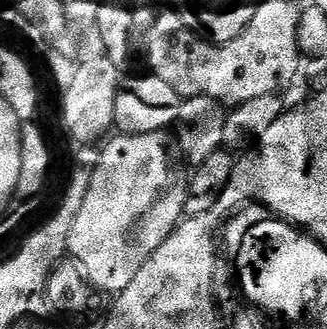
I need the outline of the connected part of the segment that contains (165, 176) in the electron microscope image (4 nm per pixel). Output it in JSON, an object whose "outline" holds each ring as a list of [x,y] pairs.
{"outline":[[[163,132],[119,134],[112,137],[106,143],[108,146],[104,148],[95,170],[90,171],[91,183],[85,196],[85,204],[81,204],[77,220],[73,220],[73,232],[67,241],[67,249],[70,257],[83,265],[89,281],[102,290],[104,295],[118,296],[125,288],[129,288],[133,284],[133,276],[137,276],[148,260],[163,249],[165,240],[184,217],[182,214],[187,206],[189,174],[179,167],[180,159],[173,149],[172,139],[170,142],[167,137]]]}

